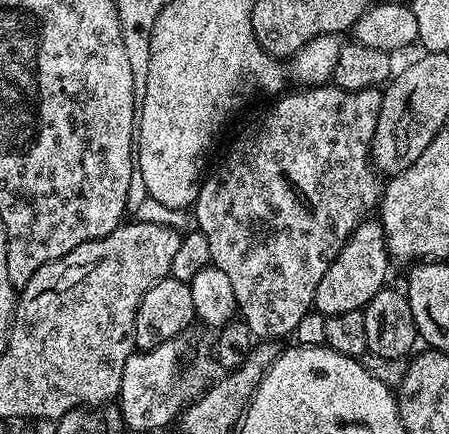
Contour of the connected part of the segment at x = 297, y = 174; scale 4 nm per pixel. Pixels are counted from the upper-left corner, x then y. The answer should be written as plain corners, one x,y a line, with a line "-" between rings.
326,84
294,89
294,94
285,92
276,99
277,102
250,130
245,130
229,146
229,155
221,162
221,167
213,175
206,177
201,183
201,190
197,194
195,211
197,210
196,229
205,234
210,244
212,265
217,266
231,280
234,288
237,310
240,321
247,324
247,328
257,340
288,339
293,333
295,324
303,320
313,309
315,288
319,288
319,280
323,280
323,272
331,268
335,256
345,247
345,243
354,237
357,225
368,216
369,210
376,211
381,201
383,178
371,165
371,151
377,113
381,107
380,89
371,90
340,90
338,86

